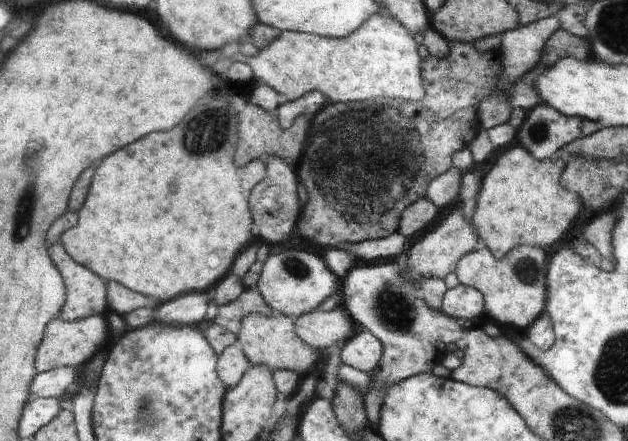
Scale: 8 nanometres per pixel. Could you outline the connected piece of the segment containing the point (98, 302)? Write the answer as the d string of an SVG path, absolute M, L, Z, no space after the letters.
M63 243L51 247L53 259L61 271L65 271L65 283L69 283L69 303L65 303L65 319L73 321L91 313L101 313L107 307L107 291L101 277L91 273L87 267L75 263L67 253Z

